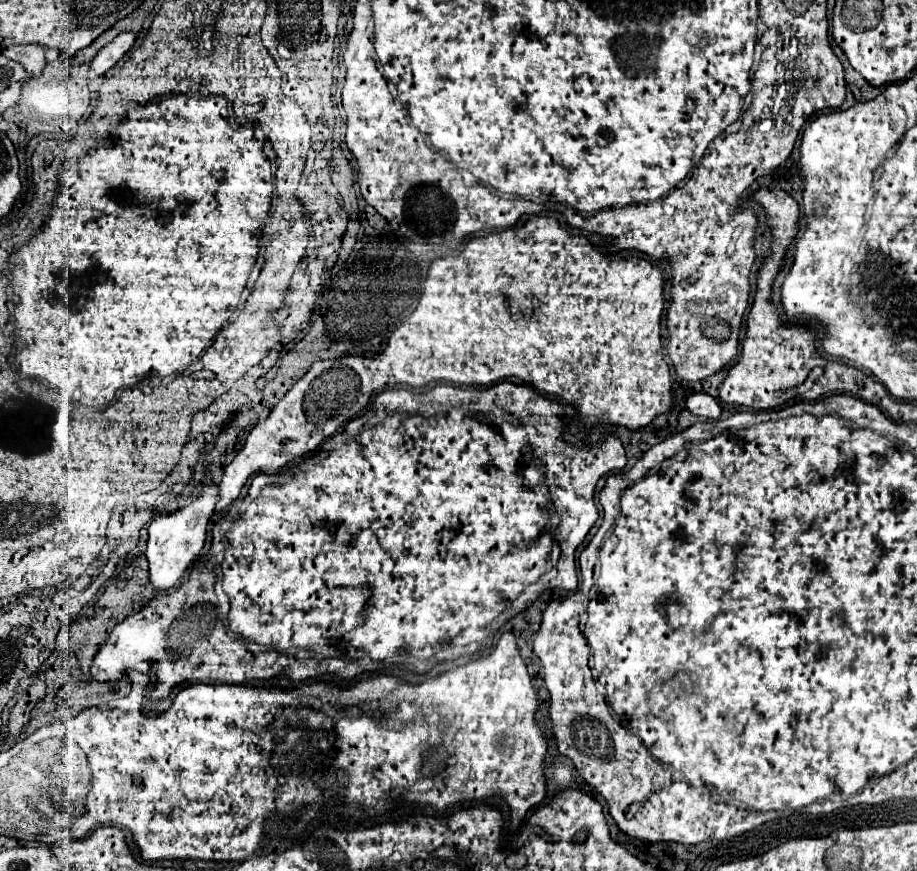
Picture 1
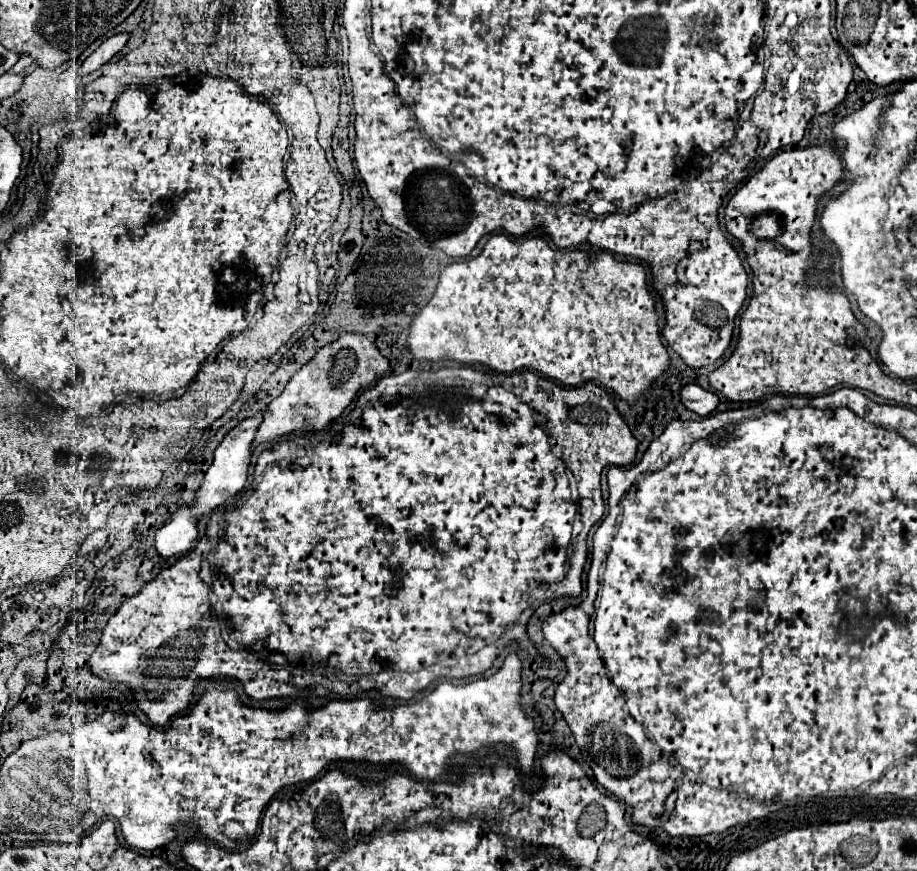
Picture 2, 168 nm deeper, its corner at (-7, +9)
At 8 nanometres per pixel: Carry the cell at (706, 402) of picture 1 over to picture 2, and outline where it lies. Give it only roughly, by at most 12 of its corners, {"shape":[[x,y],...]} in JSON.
{"shape":[[688,384],[682,402],[688,410],[708,416],[718,406],[718,396]]}

